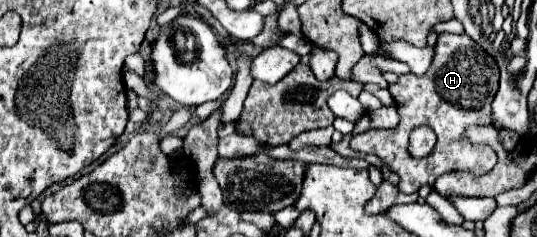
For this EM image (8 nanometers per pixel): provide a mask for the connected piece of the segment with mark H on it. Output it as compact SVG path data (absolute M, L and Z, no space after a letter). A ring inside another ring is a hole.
M440 34L436 40L436 46L434 46L434 58L432 58L428 72L422 76L417 76L412 72L402 74L402 76L398 76L398 82L388 86L388 90L396 102L398 114L400 114L400 124L390 130L372 129L362 132L352 138L350 146L356 152L378 156L384 162L384 166L388 166L394 174L400 176L398 188L404 194L418 192L418 188L424 184L434 184L436 178L440 178L446 172L464 170L470 174L486 174L496 164L496 152L488 146L470 144L464 136L464 130L470 124L490 124L490 104L492 104L492 98L496 96L496 90L498 90L498 78L500 78L500 74L498 74L496 60L480 44L476 44L468 34ZM418 126L430 126L438 136L434 150L424 158L412 158L412 154L408 152L410 132Z

